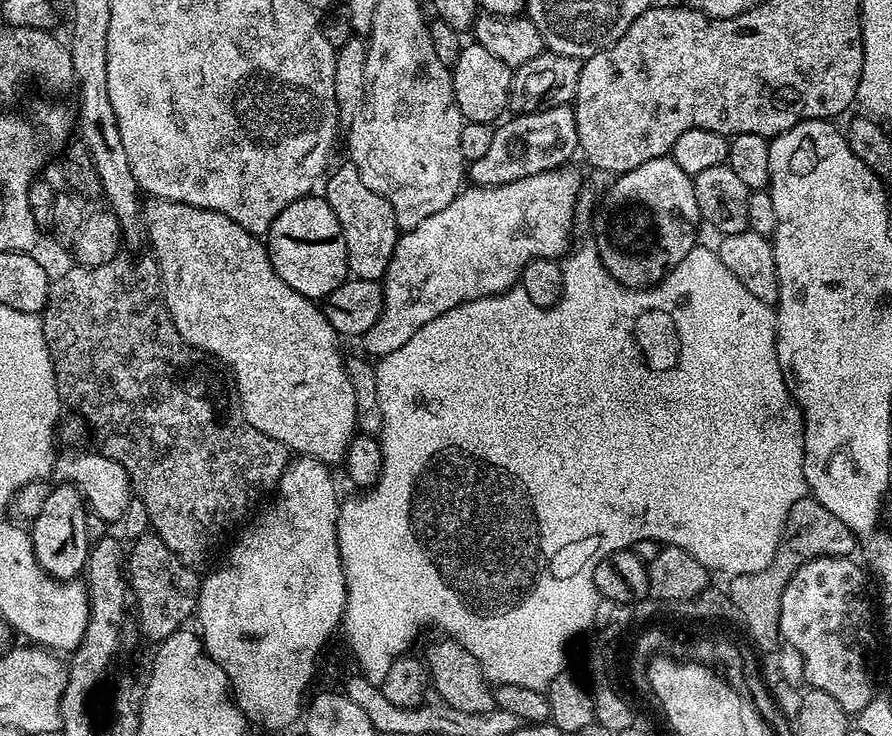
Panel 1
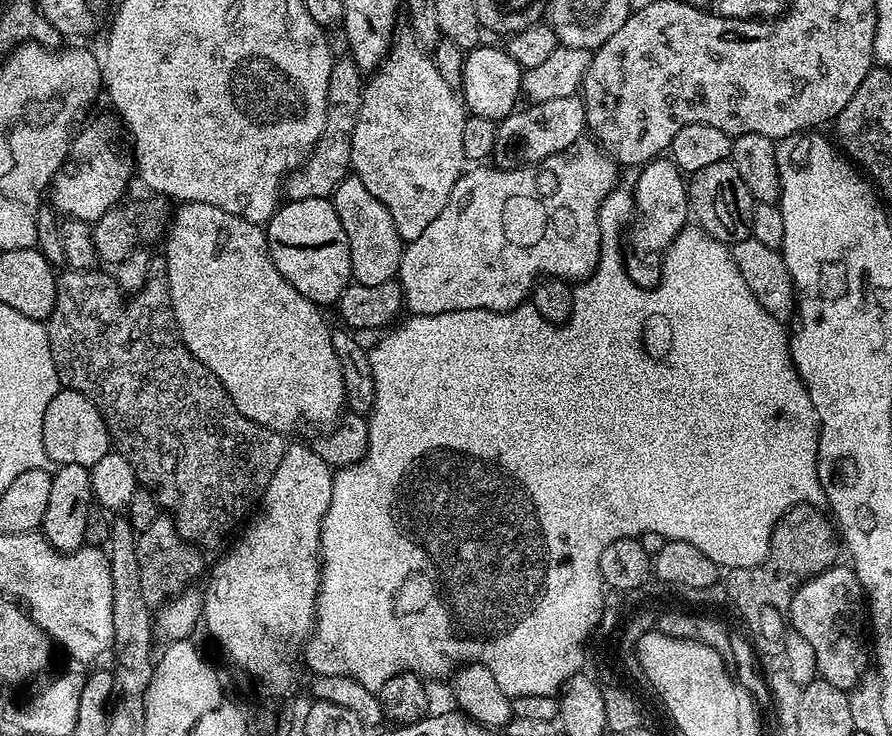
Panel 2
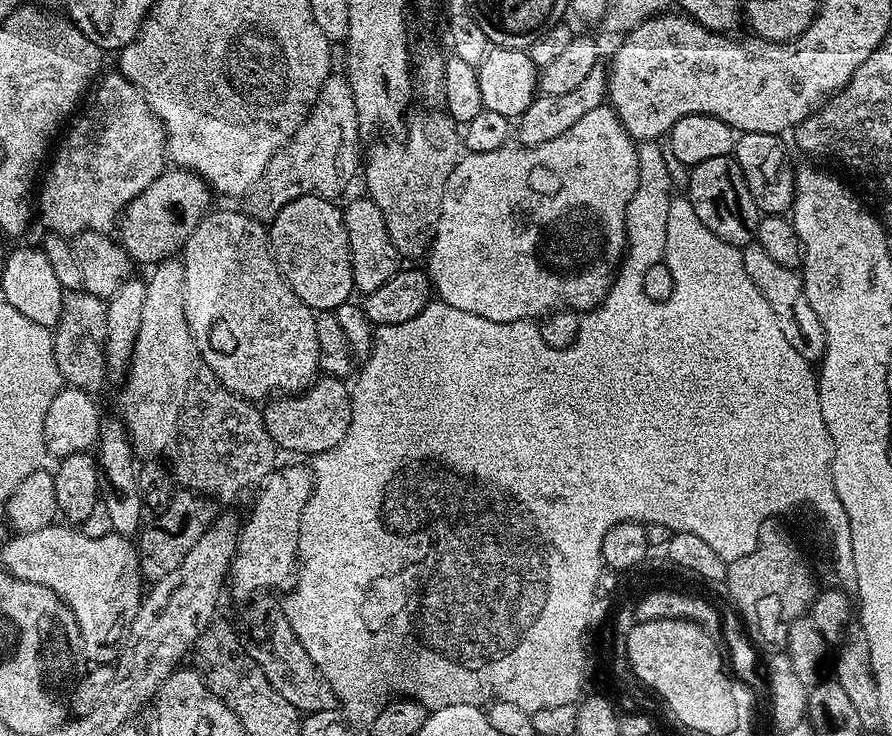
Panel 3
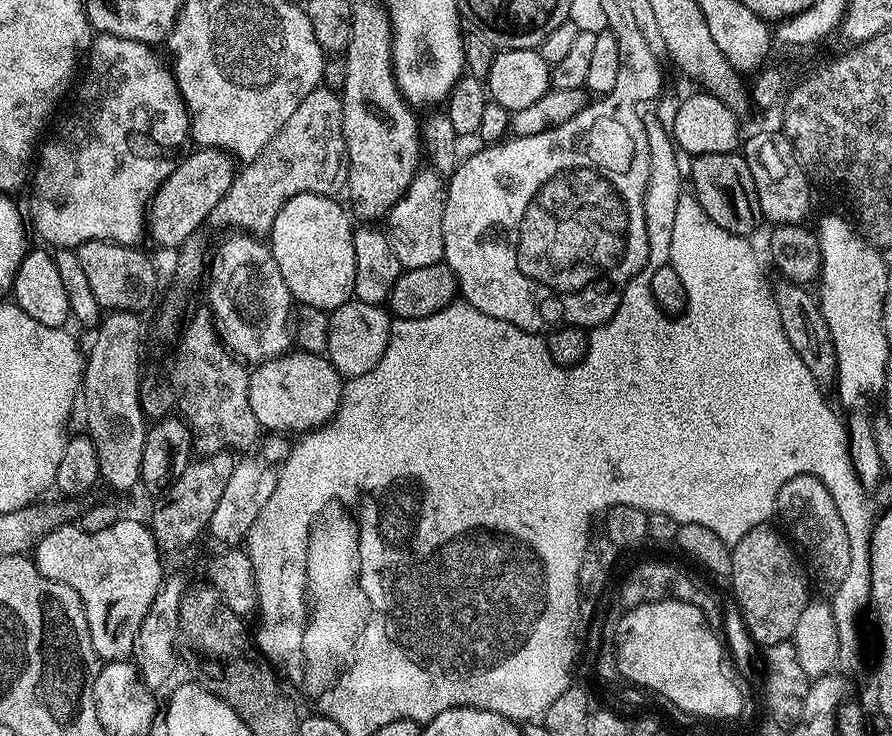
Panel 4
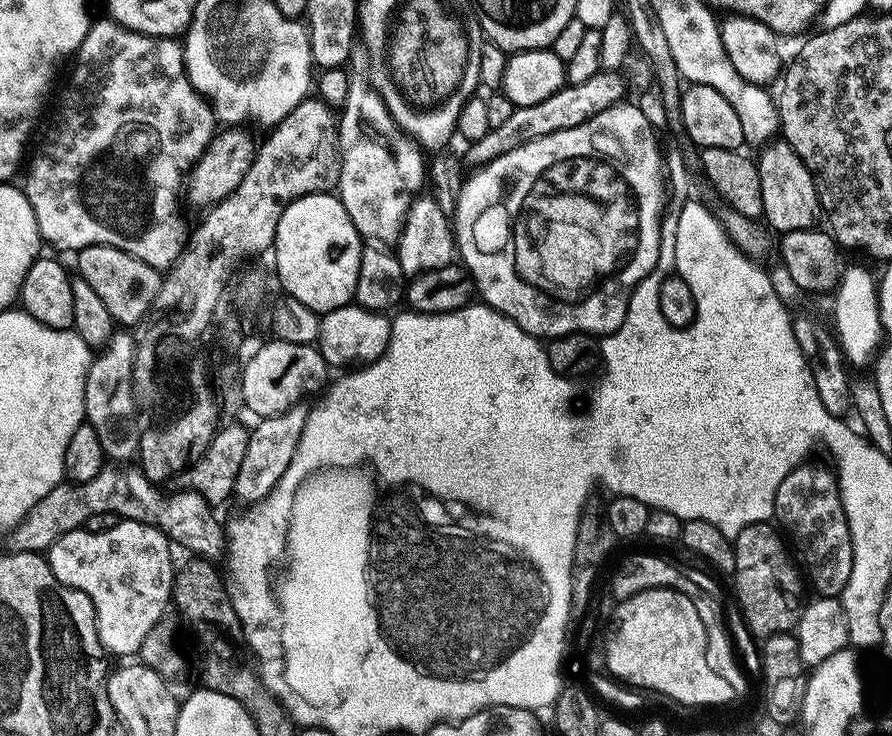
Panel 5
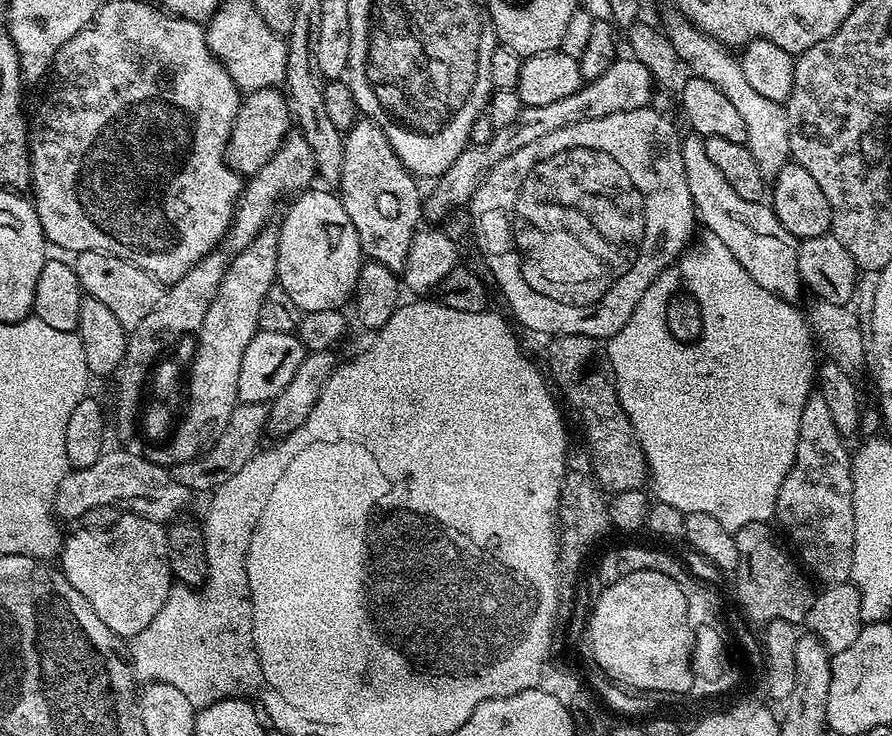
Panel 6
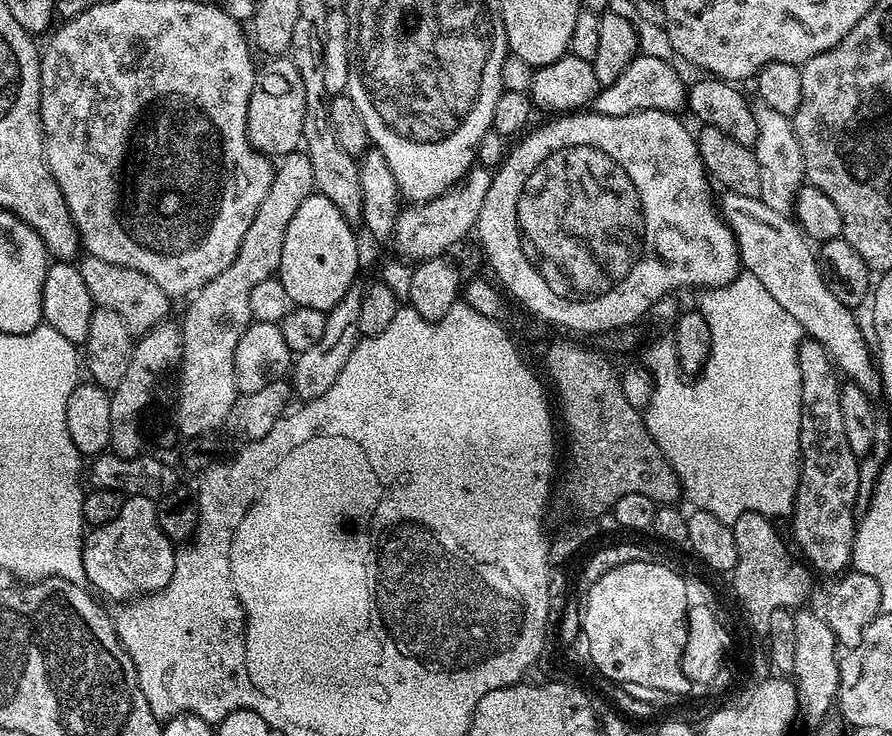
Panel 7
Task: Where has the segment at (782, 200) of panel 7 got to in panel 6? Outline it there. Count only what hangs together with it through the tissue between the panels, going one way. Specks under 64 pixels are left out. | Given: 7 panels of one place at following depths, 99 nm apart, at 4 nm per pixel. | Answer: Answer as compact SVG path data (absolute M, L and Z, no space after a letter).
M675 10L669 12L666 33L673 43L674 50L677 51L679 63L685 69L688 67L687 71L691 75L706 78L706 82L714 82L714 86L718 86L718 90L726 94L727 100L738 109L738 114L742 114L742 119L746 122L746 144L750 154L754 154L754 162L758 162L758 170L762 178L765 182L775 180L781 170L788 165L792 155L787 107L778 102L770 102L770 98L756 93L751 88L750 82L746 82L746 74L742 74L739 59L729 49L705 32L697 30L679 12Z

